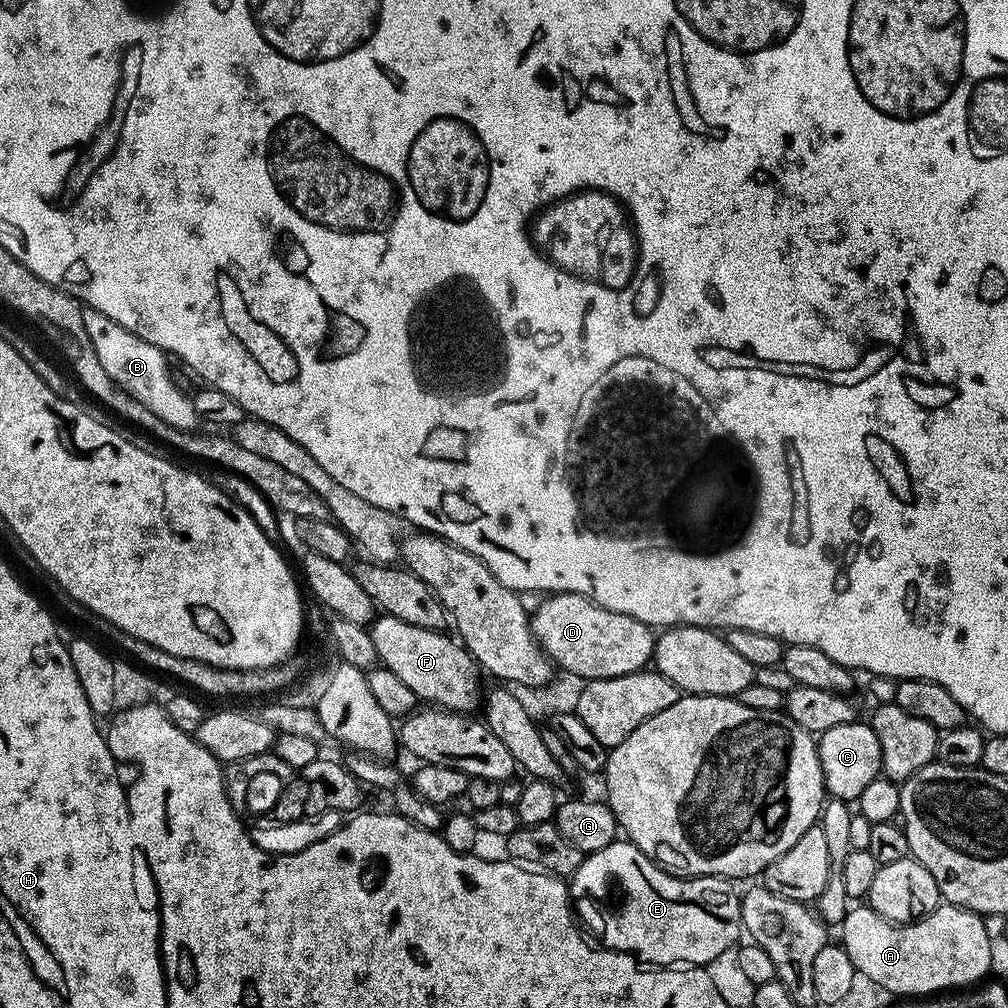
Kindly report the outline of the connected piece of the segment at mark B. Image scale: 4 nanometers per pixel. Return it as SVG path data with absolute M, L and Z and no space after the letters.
M85 307L84 316L89 344L98 358L98 362L102 362L102 370L106 370L106 374L110 374L112 381L170 426L195 429L198 417L192 405L192 397L187 391L184 393L176 385L176 380L172 377L171 370L168 369L170 360L165 352L158 346L138 338L138 334L126 330L126 326L118 326L118 322L114 322L114 318L106 318L106 314L102 314L98 310Z

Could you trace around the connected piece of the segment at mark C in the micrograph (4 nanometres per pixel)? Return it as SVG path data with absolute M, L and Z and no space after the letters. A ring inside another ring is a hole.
M853 722L842 726L833 726L832 729L819 733L816 749L820 755L820 765L824 775L824 787L829 797L845 802L859 801L862 790L870 786L882 772L882 746L878 746L878 734L874 734L871 723Z

